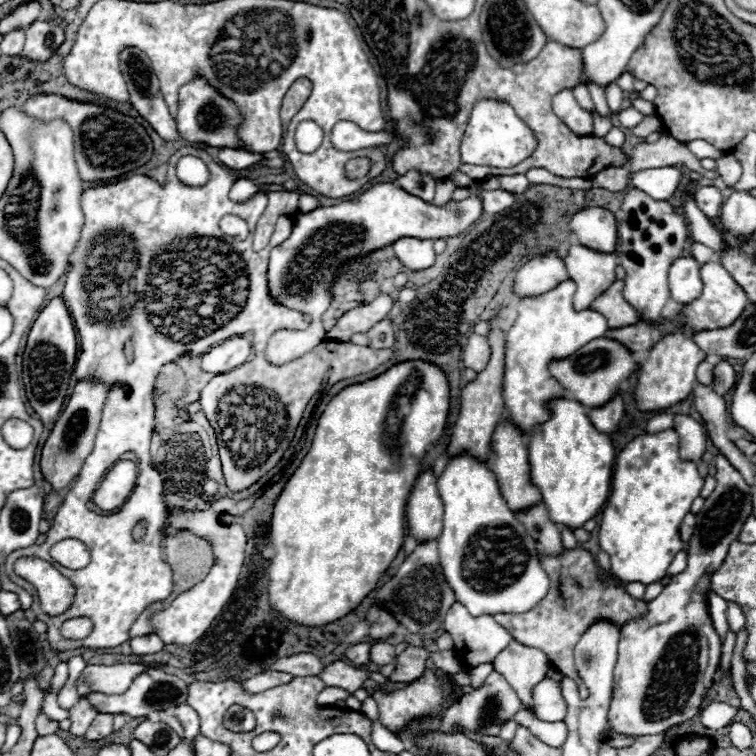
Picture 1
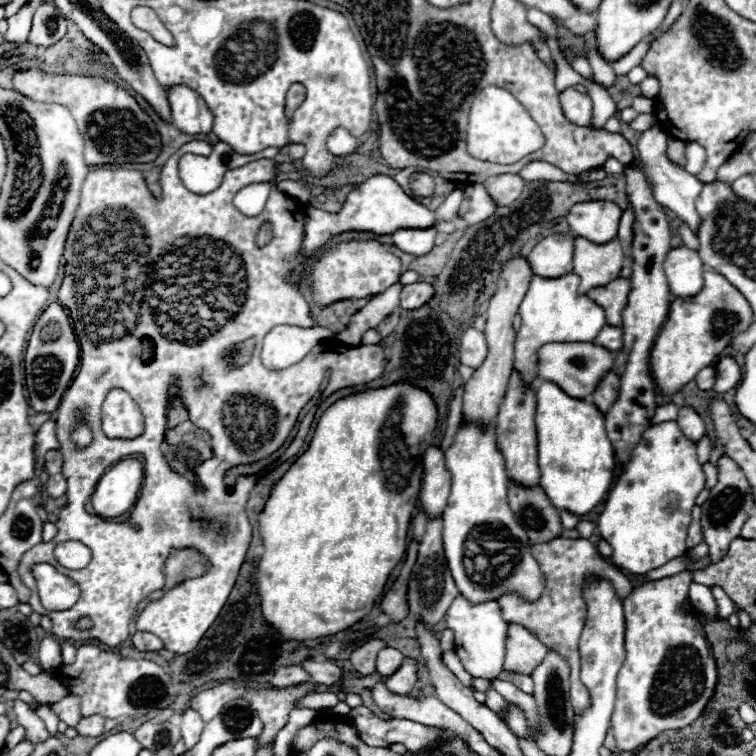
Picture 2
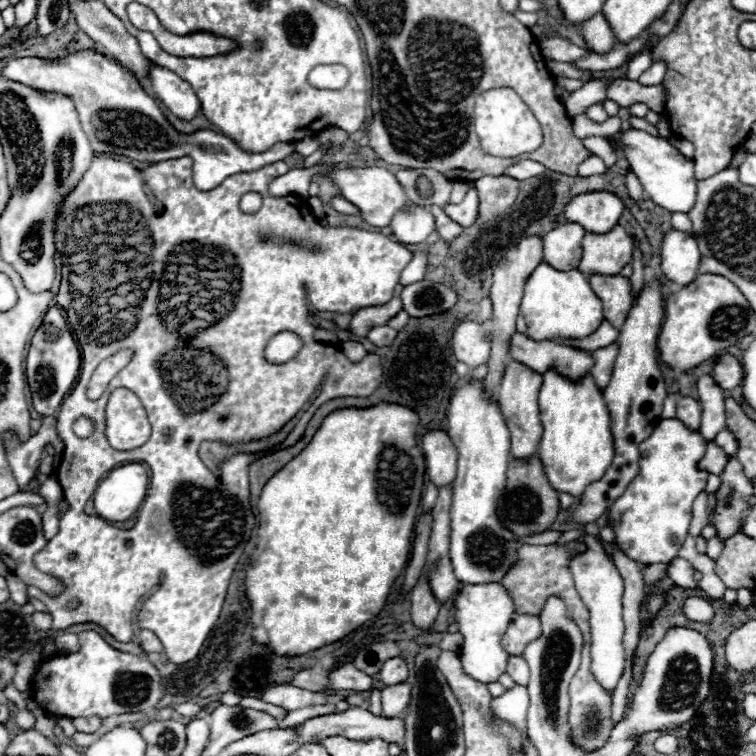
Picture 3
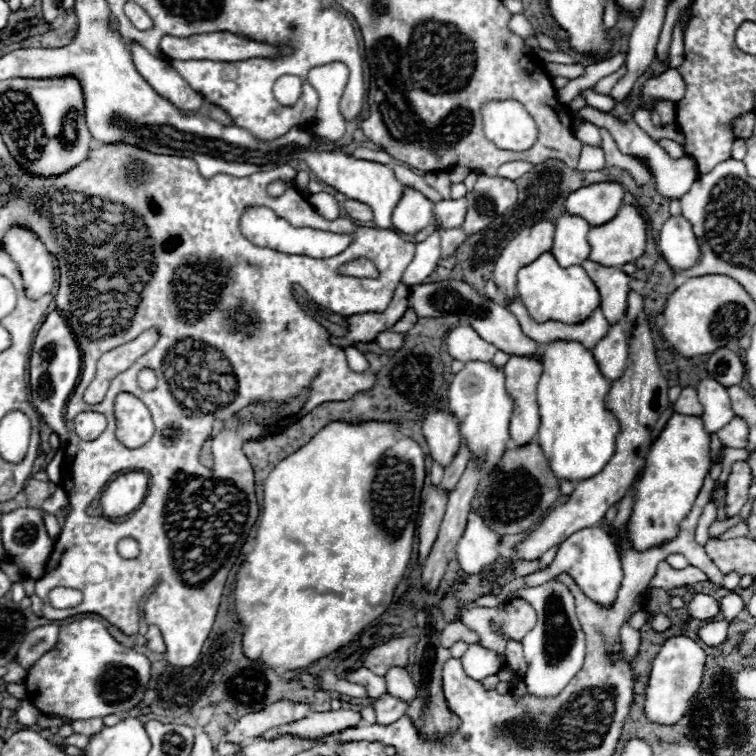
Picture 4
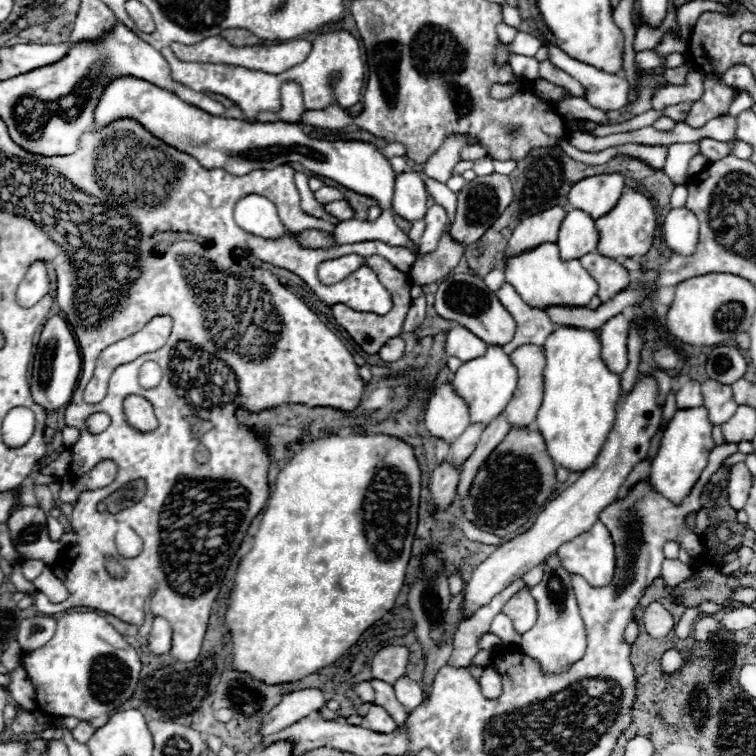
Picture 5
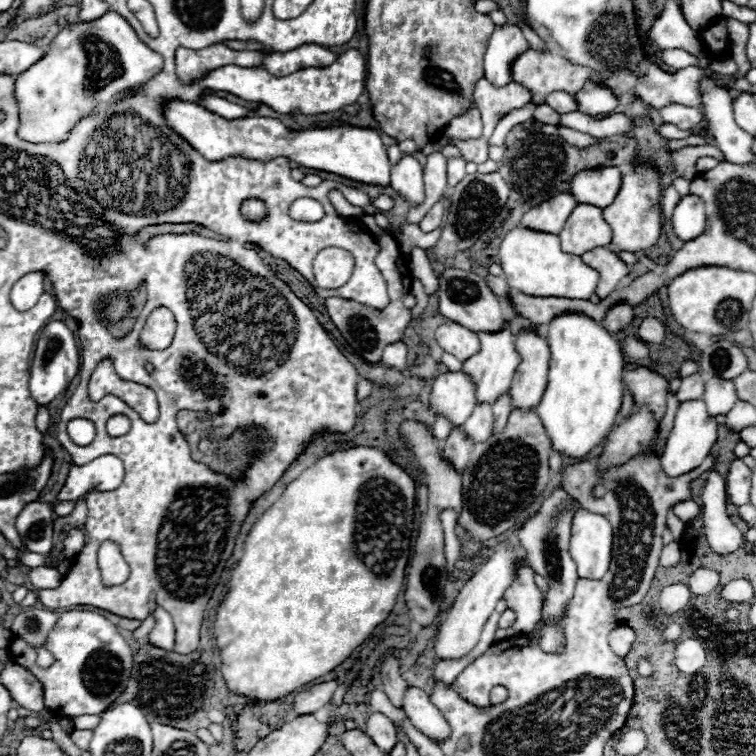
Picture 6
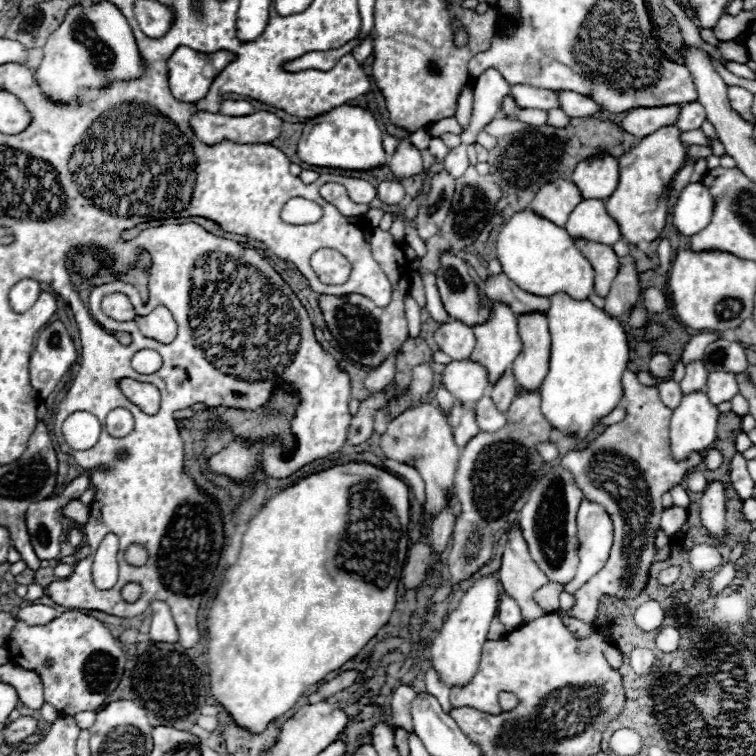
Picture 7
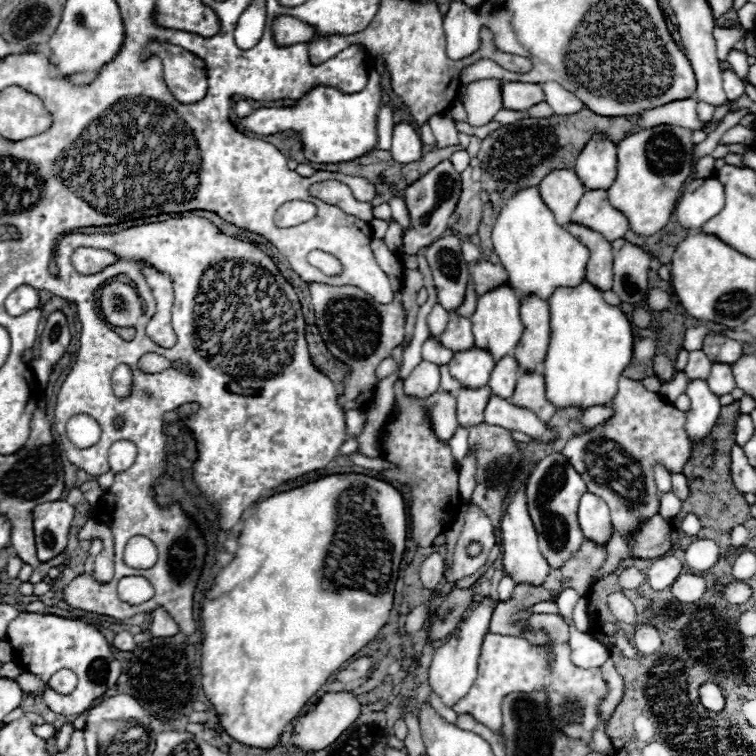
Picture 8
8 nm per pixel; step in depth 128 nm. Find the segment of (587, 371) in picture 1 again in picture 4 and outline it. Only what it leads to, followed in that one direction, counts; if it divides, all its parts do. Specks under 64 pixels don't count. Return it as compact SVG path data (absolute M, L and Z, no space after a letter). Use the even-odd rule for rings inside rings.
M446 280L446 282L434 282L434 284L422 284L422 286L410 286L408 288L408 306L416 312L418 318L446 318L446 316L466 316L468 324L486 338L486 342L494 342L498 350L510 354L510 356L534 356L540 362L544 360L544 346L530 340L522 334L518 320L514 314L500 304L486 300L482 292L472 290L468 284L458 280Z

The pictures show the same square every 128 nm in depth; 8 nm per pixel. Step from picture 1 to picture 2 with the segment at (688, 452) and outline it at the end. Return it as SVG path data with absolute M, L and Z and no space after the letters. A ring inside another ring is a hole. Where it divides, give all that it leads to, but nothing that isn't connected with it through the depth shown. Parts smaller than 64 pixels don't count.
M680 408L678 410L678 426L682 428L682 434L692 440L692 442L698 442L698 438L704 436L704 422L702 418L692 410L692 408Z

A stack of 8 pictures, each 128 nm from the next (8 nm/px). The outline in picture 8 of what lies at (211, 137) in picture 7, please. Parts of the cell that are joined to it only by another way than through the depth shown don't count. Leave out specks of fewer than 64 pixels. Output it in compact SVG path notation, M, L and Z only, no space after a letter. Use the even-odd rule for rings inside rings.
M372 70L366 90L358 94L342 94L340 90L334 88L316 86L294 106L258 108L250 116L240 118L236 126L260 136L270 136L283 130L293 129L300 133L302 152L306 160L320 164L334 164L334 162L350 162L374 150L378 140L376 134L378 110L380 110L380 74Z

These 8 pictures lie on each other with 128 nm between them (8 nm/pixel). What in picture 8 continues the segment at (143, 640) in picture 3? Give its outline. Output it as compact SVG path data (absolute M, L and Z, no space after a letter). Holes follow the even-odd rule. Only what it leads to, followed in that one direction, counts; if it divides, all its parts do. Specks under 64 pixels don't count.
M156 608L152 612L152 622L150 622L148 630L150 630L152 638L170 638L170 636L178 634L178 624L164 608Z

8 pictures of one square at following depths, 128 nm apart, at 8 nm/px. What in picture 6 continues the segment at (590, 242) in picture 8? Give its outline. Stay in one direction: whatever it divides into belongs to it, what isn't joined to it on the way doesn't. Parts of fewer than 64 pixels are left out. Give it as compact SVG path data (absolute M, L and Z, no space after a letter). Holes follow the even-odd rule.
M608 248L590 250L590 252L582 254L582 260L590 268L594 268L598 272L598 276L600 276L598 288L596 288L596 294L600 298L606 298L610 292L614 292L618 282L624 276L628 276L628 266L614 252L610 252Z

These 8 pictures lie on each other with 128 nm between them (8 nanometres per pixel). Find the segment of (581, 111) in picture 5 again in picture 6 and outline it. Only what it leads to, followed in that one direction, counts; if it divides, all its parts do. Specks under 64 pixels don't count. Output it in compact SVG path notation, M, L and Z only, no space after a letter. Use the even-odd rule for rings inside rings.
M554 92L554 94L550 94L550 96L546 98L546 104L548 104L550 108L554 108L556 112L560 112L560 114L578 110L576 98L574 98L572 94L566 94L566 92Z

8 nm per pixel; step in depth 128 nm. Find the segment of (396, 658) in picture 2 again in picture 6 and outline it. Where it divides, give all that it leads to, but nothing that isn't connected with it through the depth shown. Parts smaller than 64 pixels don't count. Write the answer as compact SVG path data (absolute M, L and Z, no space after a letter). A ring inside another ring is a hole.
M408 686L402 698L402 710L410 718L410 722L430 740L446 740L450 736L448 722L444 720L440 710L430 702L430 696L424 690Z

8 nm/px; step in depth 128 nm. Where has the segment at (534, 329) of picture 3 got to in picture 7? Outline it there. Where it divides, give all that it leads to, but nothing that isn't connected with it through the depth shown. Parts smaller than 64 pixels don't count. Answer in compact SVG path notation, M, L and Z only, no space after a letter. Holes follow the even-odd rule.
M530 208L522 214L514 214L502 228L496 240L496 254L504 274L530 294L552 296L556 292L566 292L574 300L584 300L594 290L594 268L580 254L566 230L538 218Z

